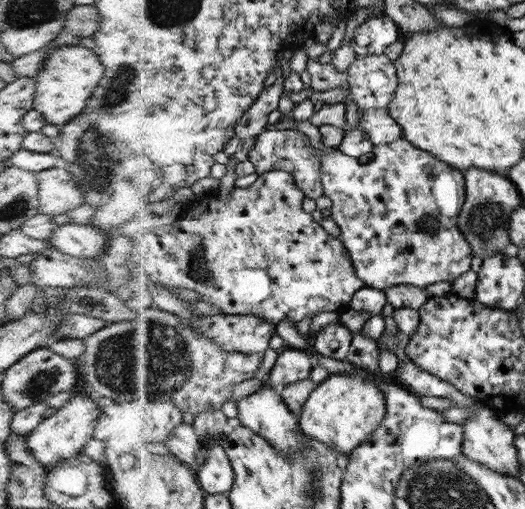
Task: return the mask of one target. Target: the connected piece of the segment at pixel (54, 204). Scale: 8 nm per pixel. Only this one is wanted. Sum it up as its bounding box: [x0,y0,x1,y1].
[36,168,86,214]

